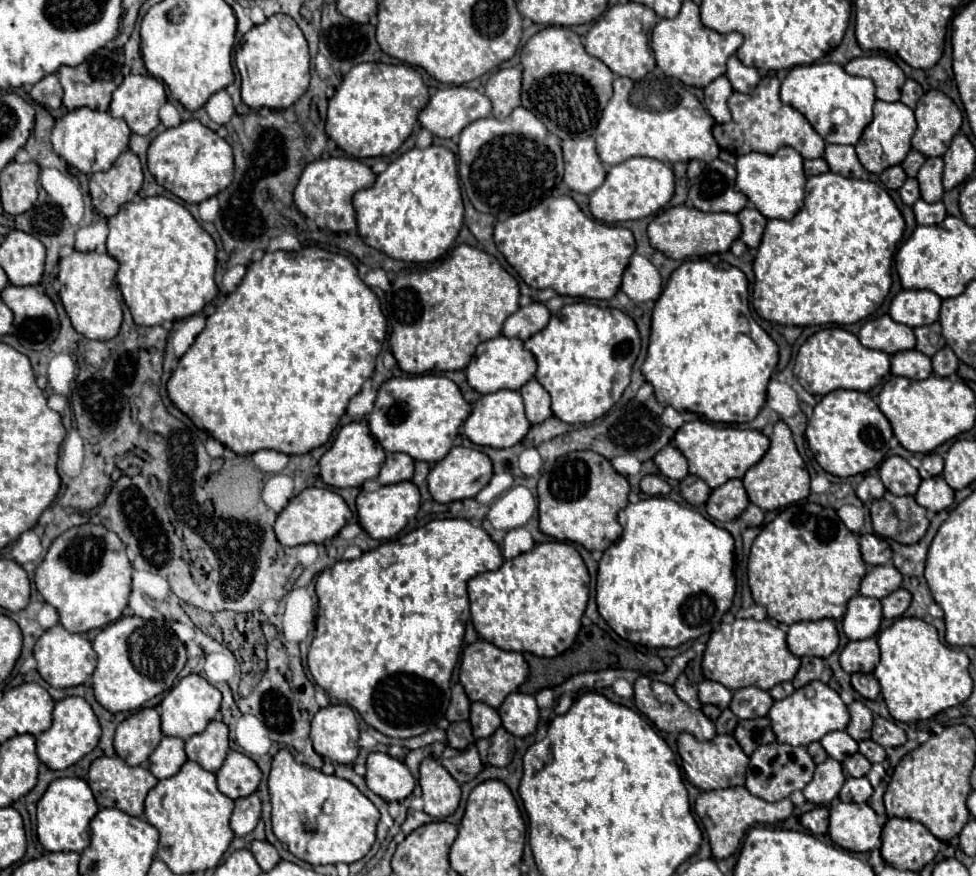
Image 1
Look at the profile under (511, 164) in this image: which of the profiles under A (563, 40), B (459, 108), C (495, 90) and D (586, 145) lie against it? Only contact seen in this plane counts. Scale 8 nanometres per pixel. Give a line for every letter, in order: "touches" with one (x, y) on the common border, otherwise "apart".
A: touches (541, 121)
B: touches (472, 122)
C: touches (507, 116)
D: touches (563, 162)

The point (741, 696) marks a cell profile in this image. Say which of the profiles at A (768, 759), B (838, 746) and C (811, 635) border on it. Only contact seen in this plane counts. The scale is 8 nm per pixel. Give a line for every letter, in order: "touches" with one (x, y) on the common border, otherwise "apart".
A: apart
B: apart
C: apart

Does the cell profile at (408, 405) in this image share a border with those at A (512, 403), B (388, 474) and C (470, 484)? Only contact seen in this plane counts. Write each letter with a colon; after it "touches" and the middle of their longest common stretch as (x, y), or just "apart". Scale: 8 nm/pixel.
A: touches (466, 418)
B: touches (402, 452)
C: touches (442, 458)

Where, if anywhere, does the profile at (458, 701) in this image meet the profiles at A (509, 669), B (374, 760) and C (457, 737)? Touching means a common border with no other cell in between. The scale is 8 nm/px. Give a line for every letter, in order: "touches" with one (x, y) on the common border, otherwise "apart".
A: touches (465, 692)
B: apart
C: touches (459, 720)

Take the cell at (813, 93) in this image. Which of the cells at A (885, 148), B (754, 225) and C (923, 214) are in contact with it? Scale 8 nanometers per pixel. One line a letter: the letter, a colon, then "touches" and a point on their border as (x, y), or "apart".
A: touches (868, 125)
B: apart
C: apart

